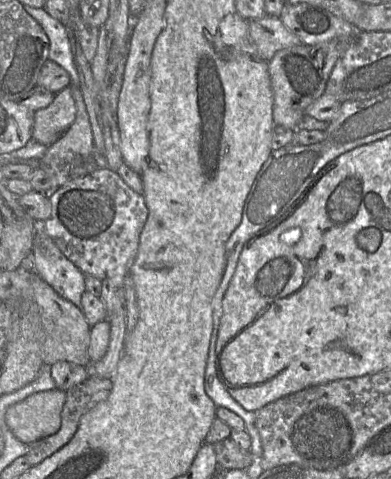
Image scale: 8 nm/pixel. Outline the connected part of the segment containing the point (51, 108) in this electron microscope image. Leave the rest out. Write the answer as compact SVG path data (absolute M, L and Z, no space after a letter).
M70 87L54 96L45 108L34 113L32 140L46 146L55 143L73 124L76 118L76 105Z

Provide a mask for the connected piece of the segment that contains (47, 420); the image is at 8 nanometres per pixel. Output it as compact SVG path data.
M58 388L34 393L6 410L6 424L18 440L31 445L59 431L65 400L66 392Z

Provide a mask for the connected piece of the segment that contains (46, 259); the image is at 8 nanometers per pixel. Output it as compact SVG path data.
M35 221L29 265L61 297L82 309L81 297L86 290L85 274L62 254L45 232L43 223Z

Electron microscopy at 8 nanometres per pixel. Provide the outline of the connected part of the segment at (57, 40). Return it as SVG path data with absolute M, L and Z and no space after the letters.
M23 5L25 11L42 27L49 38L48 59L60 65L70 76L70 86L79 86L79 76L70 45L69 31L57 19L51 17L44 8Z

